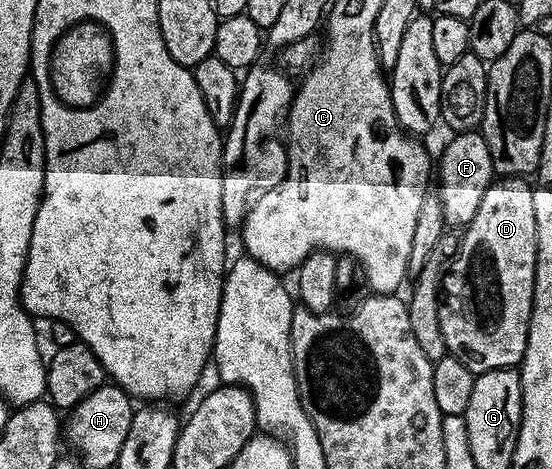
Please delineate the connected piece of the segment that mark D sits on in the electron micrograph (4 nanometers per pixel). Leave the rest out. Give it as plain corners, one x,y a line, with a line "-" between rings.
518,177
493,180
486,195
482,195
482,203
478,203
474,219
463,226
464,238
460,241
460,250
452,261
452,270
447,270
442,281
442,339
447,352
466,363
468,370
474,374
491,369
510,369
524,360
536,290
536,220
533,186
528,183

